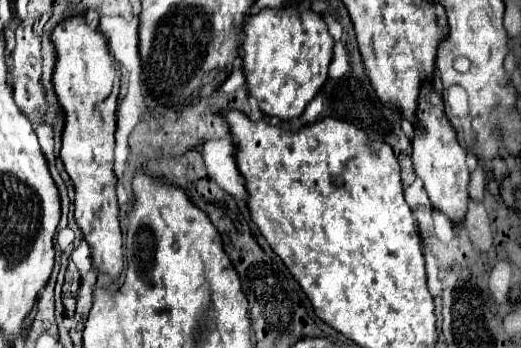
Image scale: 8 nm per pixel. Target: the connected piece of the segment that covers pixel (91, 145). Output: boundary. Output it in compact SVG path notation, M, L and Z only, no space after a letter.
M75 16L75 18L69 18L65 20L63 24L59 24L55 30L53 30L53 44L55 44L55 50L57 50L57 64L55 64L55 74L53 74L53 86L55 86L55 92L57 92L57 100L59 104L63 106L65 110L65 128L63 128L63 148L61 148L61 160L65 164L65 170L69 174L69 178L73 180L75 184L75 222L79 226L79 230L83 232L83 238L85 242L89 244L91 248L91 260L95 264L95 268L107 276L111 276L113 282L119 280L119 274L123 270L123 234L121 234L121 226L119 226L119 204L117 204L117 196L115 196L115 174L113 174L113 148L115 148L115 110L117 110L117 96L119 96L119 78L121 78L121 70L119 70L119 62L111 56L109 48L107 48L107 40L105 36L101 34L101 30L95 30L91 28L83 16Z

